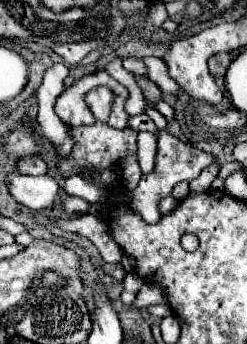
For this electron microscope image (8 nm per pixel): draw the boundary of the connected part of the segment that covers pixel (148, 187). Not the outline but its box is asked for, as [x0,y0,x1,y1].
[128,113,214,223]

